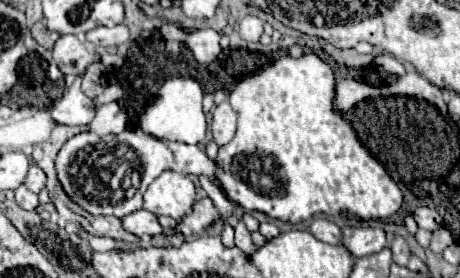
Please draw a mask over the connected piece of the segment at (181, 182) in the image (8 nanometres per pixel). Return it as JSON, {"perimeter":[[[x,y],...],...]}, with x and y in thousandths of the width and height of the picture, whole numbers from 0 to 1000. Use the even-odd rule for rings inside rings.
{"perimeter":[[[354,619],[315,691],[311,748],[341,777],[398,784],[424,727],[424,669],[411,633]]]}

